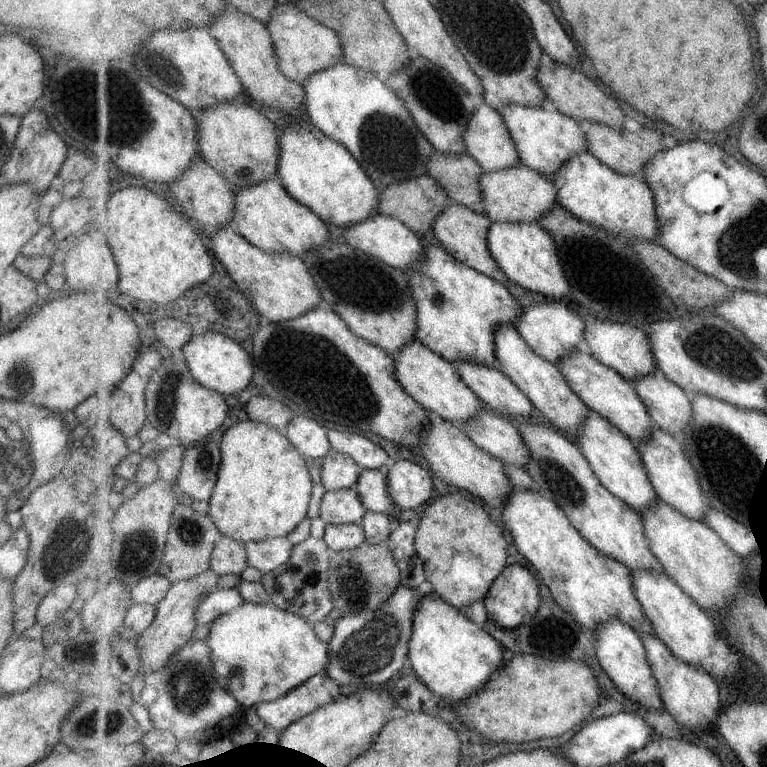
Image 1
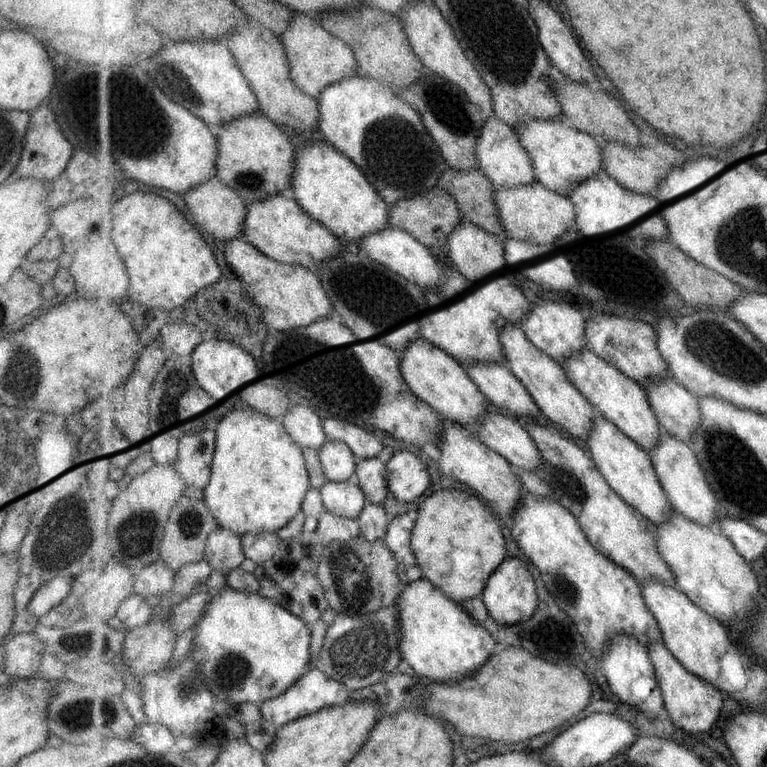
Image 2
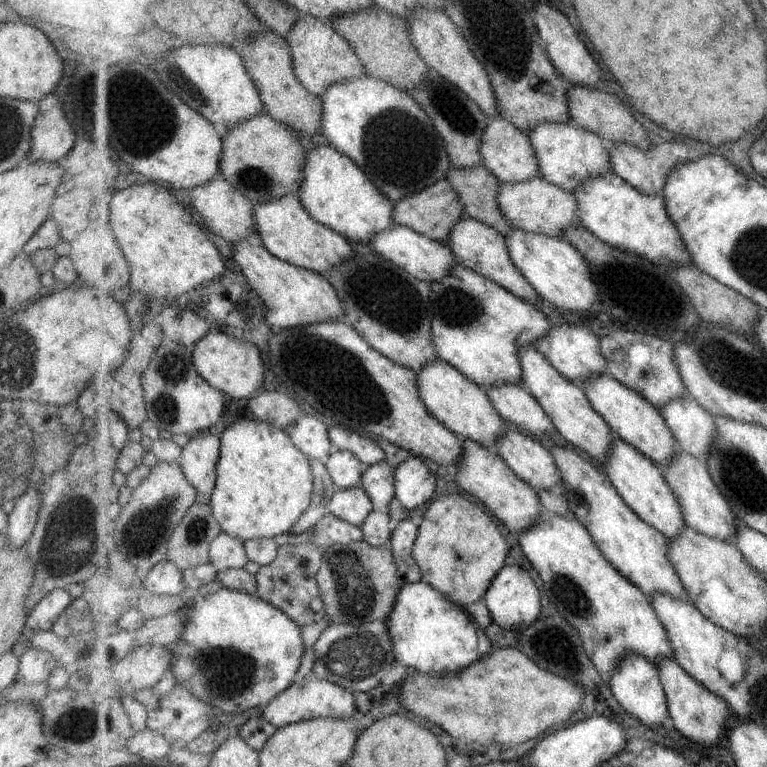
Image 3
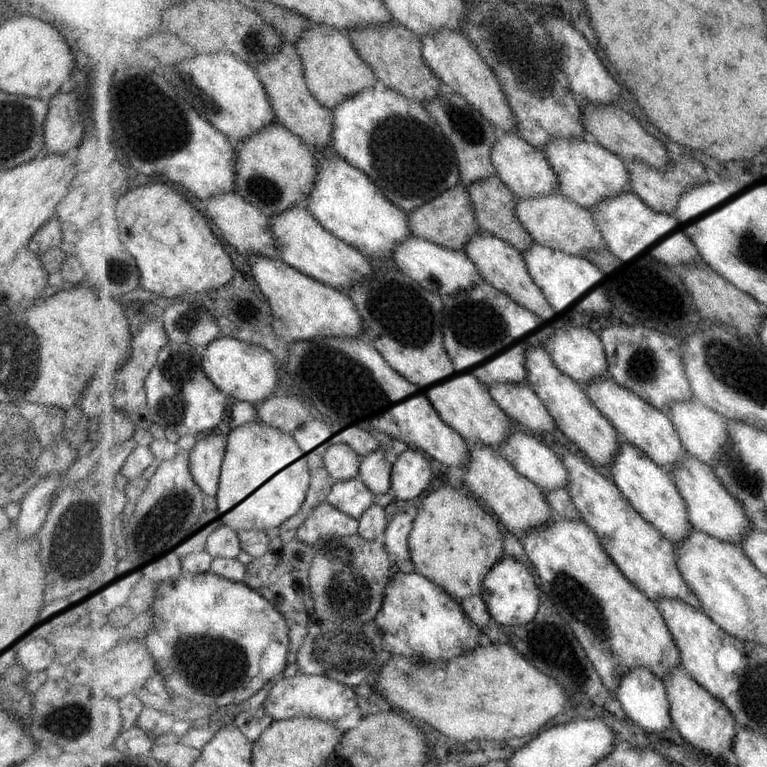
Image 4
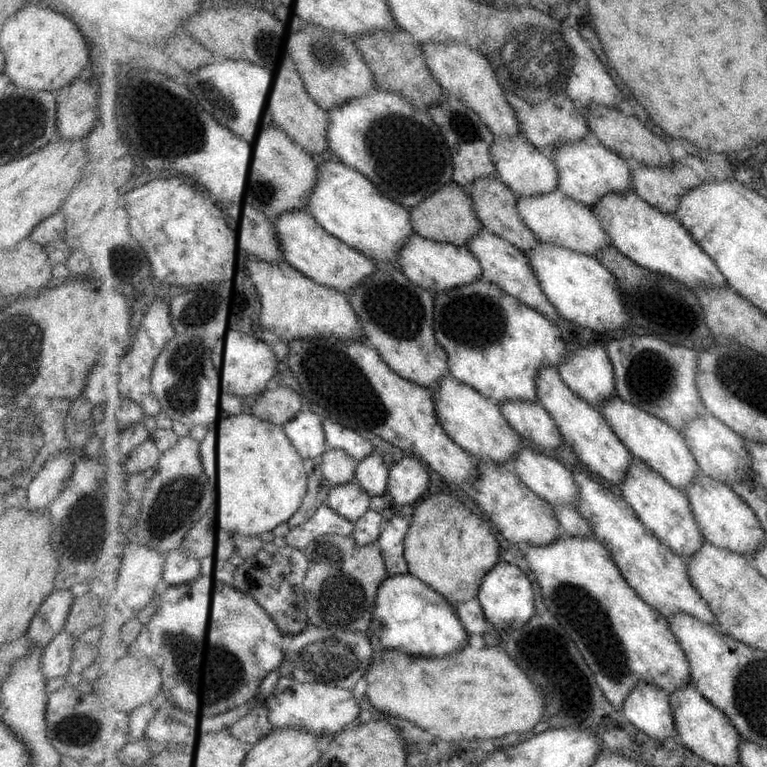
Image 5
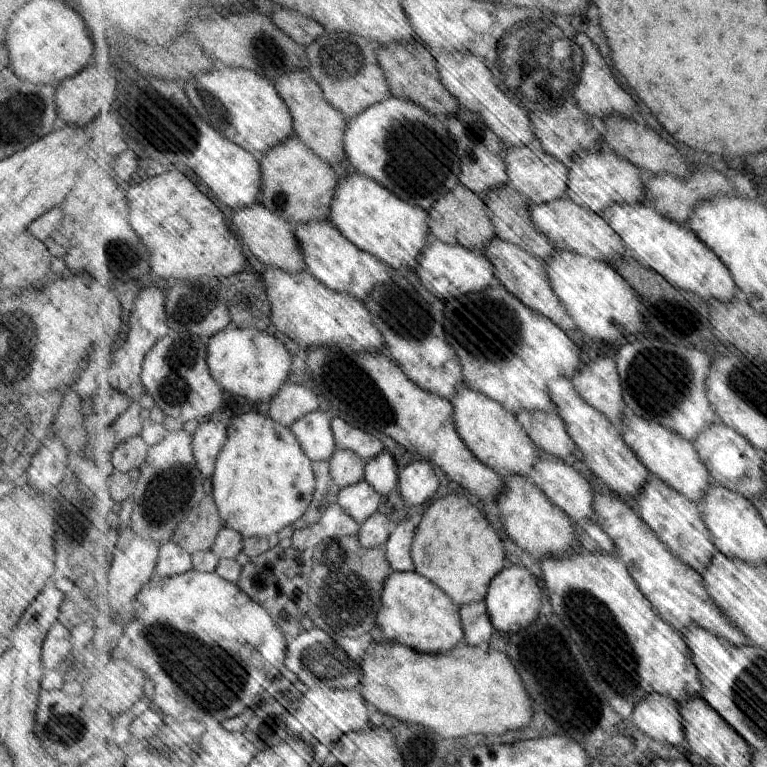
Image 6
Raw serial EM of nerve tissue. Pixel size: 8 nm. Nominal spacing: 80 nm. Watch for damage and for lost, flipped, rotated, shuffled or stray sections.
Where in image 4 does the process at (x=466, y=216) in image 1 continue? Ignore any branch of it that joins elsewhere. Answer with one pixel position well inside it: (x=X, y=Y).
(x=503, y=266)

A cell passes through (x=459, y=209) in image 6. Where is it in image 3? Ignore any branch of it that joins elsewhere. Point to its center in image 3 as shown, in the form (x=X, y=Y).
(x=435, y=212)

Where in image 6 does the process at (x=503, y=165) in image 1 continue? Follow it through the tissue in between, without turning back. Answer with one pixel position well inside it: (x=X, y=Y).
(x=544, y=179)

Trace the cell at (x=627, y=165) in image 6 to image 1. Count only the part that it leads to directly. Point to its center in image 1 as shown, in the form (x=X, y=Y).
(x=546, y=141)

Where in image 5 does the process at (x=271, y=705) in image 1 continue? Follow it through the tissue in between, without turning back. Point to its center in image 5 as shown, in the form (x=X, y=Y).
(x=320, y=709)

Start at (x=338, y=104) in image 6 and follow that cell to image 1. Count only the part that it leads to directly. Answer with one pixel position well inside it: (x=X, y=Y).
(x=304, y=46)

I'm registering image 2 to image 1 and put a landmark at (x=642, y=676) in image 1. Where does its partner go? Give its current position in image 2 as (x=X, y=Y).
(x=641, y=673)

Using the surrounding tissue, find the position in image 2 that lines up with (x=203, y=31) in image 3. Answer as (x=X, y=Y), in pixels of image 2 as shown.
(x=205, y=35)

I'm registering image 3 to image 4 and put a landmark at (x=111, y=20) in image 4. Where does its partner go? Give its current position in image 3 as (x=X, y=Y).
(x=109, y=18)

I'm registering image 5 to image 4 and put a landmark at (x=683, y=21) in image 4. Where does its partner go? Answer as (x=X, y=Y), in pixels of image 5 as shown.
(x=677, y=14)

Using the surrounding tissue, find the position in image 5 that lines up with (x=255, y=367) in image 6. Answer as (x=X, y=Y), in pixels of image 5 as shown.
(x=246, y=366)

